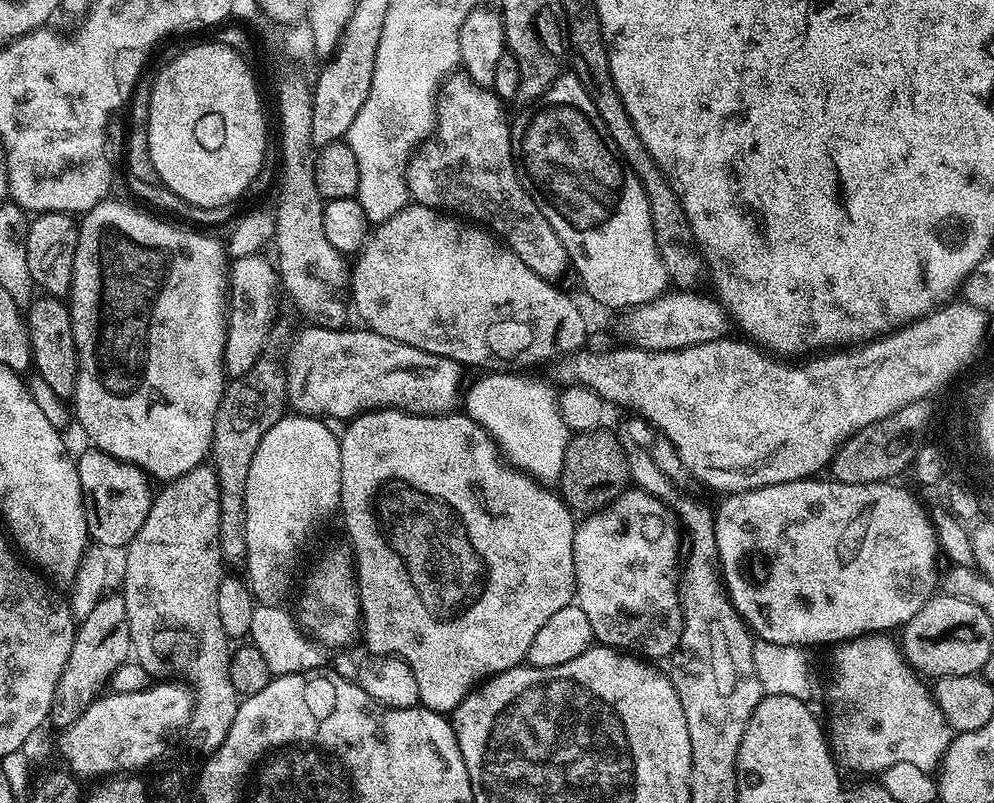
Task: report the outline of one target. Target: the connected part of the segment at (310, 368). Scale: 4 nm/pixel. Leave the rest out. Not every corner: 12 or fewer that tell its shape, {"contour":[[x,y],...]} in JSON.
{"contour":[[305,326],[282,364],[293,413],[443,416],[456,360],[369,328]]}

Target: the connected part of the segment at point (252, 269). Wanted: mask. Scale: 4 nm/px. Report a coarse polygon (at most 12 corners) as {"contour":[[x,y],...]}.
{"contour":[[260,252],[231,261],[224,371],[265,355],[280,312],[277,265]]}

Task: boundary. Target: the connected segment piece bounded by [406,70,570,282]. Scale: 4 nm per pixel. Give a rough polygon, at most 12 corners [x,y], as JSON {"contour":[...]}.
{"contour":[[463,70],[406,167],[415,203],[495,234],[534,274],[570,257],[526,194],[505,101]]}

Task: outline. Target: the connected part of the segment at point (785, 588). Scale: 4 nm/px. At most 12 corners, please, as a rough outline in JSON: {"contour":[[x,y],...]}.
{"contour":[[809,478],[714,512],[759,639],[835,646],[938,588],[896,482]]}

